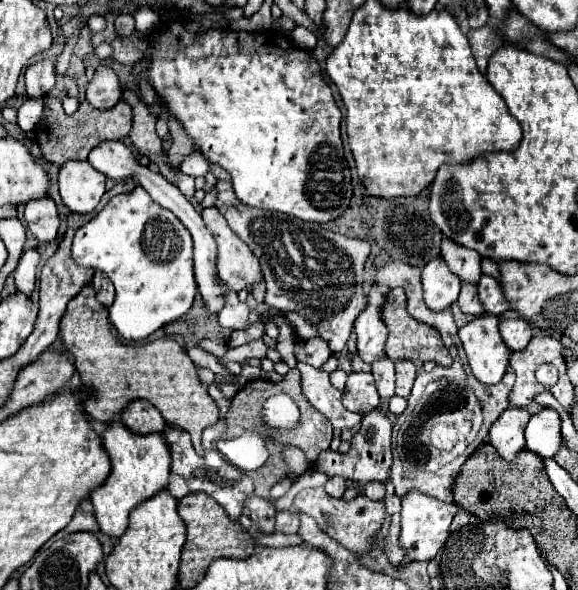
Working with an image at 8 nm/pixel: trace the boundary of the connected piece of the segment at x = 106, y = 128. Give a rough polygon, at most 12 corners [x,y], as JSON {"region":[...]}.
{"region":[[50,97],[34,127],[44,159],[84,161],[94,145],[124,139],[132,109],[80,103],[74,115]]}

